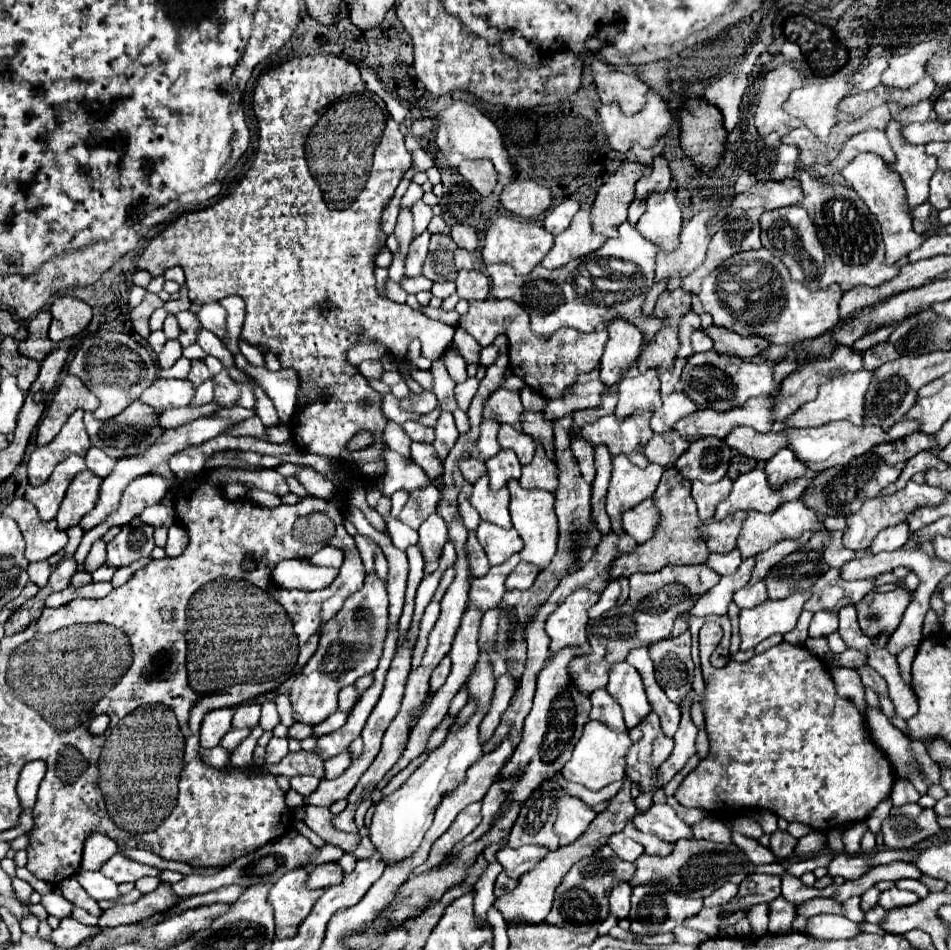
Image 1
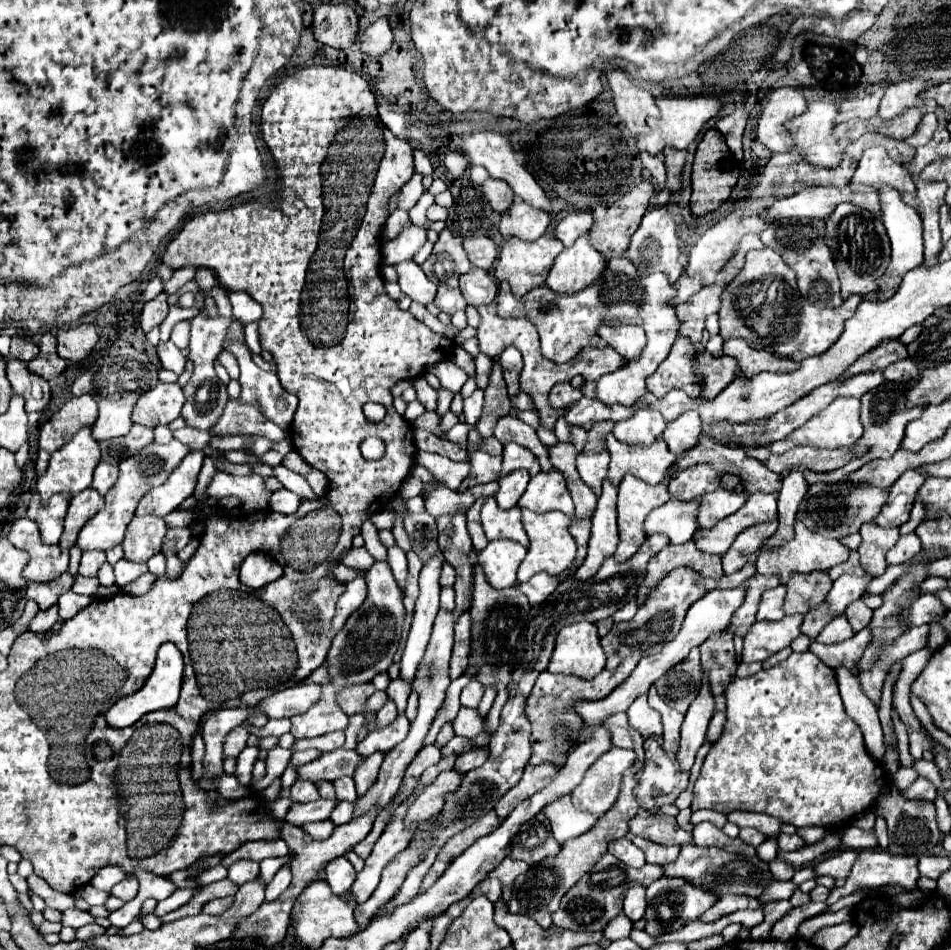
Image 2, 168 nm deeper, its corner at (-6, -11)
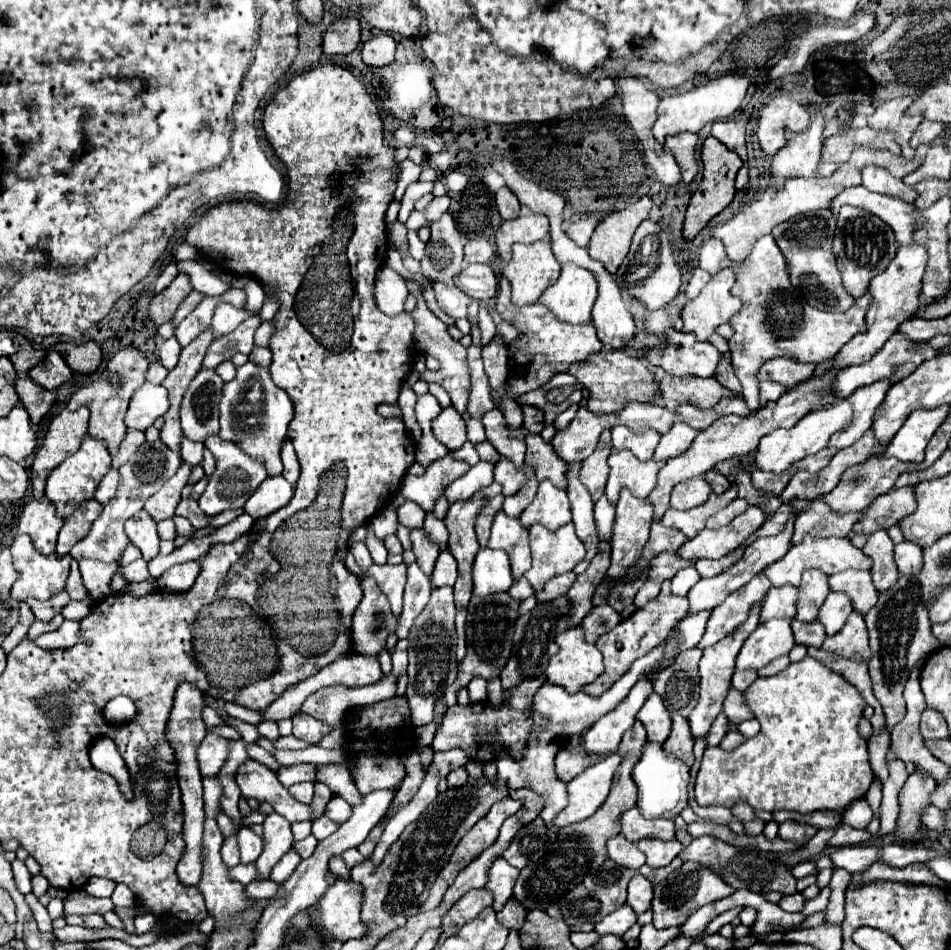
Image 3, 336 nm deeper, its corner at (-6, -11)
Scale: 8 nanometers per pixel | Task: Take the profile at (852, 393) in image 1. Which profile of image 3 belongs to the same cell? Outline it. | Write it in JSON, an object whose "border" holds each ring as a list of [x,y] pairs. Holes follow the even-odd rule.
{"border":[[[836,401],[832,407],[820,409],[820,411],[812,411],[808,415],[804,415],[794,427],[790,429],[776,429],[770,435],[766,435],[756,451],[756,467],[762,471],[784,471],[788,469],[792,463],[804,459],[806,455],[818,453],[824,447],[828,447],[828,441],[834,433],[846,429],[852,423],[852,405],[848,401]]]}

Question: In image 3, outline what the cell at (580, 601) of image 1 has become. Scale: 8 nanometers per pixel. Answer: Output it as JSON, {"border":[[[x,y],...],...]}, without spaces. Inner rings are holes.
{"border":[[[572,627],[558,635],[558,653],[546,667],[546,681],[564,687],[568,693],[578,693],[586,683],[592,683],[602,671],[602,653],[596,645],[584,639],[582,627]]]}

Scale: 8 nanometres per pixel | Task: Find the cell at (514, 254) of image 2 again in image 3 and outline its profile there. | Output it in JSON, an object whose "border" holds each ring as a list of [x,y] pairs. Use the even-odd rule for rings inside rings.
{"border":[[[548,239],[530,245],[516,243],[512,247],[512,259],[504,265],[502,275],[512,285],[512,303],[518,307],[530,305],[558,279],[560,263],[556,261]]]}

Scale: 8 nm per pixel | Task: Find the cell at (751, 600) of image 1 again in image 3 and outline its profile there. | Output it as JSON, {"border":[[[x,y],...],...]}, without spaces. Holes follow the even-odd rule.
{"border":[[[792,585],[770,587],[762,601],[760,621],[764,623],[766,619],[772,619],[772,617],[792,619],[796,615],[796,597],[798,597],[798,589]]]}

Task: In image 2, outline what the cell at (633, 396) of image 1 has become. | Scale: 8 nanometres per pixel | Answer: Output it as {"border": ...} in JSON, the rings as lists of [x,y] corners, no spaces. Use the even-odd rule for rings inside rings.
{"border":[[[638,409],[630,419],[614,425],[612,435],[626,445],[652,445],[666,429],[664,417],[654,409]]]}

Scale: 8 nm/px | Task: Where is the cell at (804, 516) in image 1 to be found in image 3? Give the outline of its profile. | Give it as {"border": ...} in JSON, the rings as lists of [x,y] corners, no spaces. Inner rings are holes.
{"border":[[[806,535],[802,539],[802,543],[794,545],[782,559],[778,559],[776,563],[768,565],[762,573],[772,581],[774,587],[782,587],[782,585],[800,585],[800,575],[806,571],[806,569],[820,569],[824,571],[826,575],[832,575],[832,573],[838,573],[838,571],[844,571],[844,569],[870,569],[872,567],[872,561],[858,549],[854,547],[848,537],[840,539],[840,537],[828,537],[828,539],[812,539],[810,535]]]}

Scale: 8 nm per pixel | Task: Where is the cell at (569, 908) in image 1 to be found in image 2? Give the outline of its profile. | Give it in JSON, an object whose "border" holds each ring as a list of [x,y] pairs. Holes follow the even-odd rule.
{"border":[[[606,853],[600,863],[596,863],[564,897],[560,903],[560,909],[552,913],[552,921],[556,927],[570,929],[570,931],[602,931],[606,923],[622,913],[622,899],[626,891],[634,883],[642,883],[648,887],[652,881],[660,879],[664,875],[664,869],[660,865],[644,865],[642,869],[634,869],[618,861],[614,855]]]}

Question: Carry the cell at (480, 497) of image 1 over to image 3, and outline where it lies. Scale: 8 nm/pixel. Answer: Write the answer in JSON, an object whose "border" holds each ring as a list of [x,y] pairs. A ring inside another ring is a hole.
{"border":[[[498,511],[492,523],[492,535],[488,547],[504,549],[510,555],[514,579],[520,579],[524,571],[530,569],[528,529],[522,525],[518,517],[508,517],[504,511]]]}

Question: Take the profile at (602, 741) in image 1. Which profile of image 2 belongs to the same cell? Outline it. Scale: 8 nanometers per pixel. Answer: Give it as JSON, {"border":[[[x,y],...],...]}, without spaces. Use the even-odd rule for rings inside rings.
{"border":[[[612,747],[596,763],[590,765],[580,785],[572,791],[572,803],[580,811],[602,817],[618,799],[622,773],[634,763],[636,755],[630,749]]]}

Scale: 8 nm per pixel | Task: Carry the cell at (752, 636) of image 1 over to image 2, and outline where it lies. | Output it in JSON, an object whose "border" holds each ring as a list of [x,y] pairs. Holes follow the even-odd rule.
{"border":[[[786,615],[780,621],[756,621],[744,637],[742,661],[762,663],[770,655],[788,647],[800,635],[802,619],[802,615]]]}

